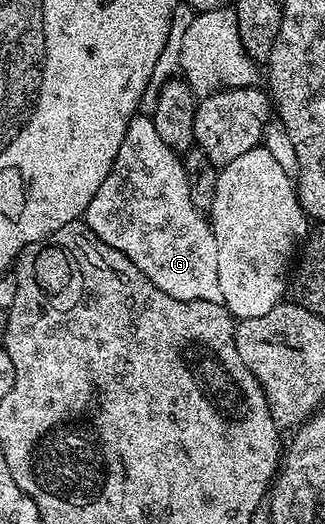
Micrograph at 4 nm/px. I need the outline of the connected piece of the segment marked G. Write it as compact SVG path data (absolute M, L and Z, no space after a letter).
M139 113L128 125L120 153L104 185L96 189L84 222L164 293L184 301L222 303L218 236L211 220L192 205L182 155L164 145L151 116Z

